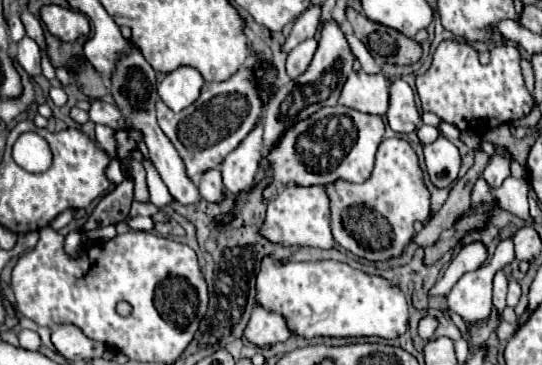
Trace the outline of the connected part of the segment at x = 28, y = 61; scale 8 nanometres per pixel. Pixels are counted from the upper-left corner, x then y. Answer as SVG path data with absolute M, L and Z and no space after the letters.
M23 36L17 44L17 60L29 76L41 74L41 50L29 36Z

